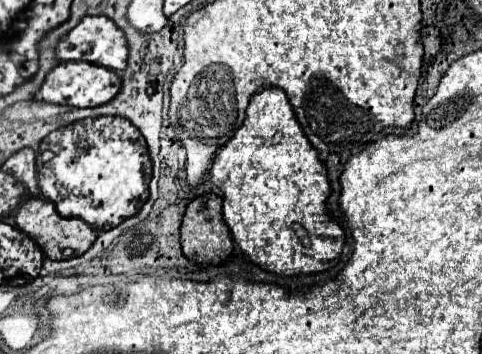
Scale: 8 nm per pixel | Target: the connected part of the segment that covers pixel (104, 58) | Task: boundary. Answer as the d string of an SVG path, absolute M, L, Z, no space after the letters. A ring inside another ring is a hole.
M85 17L75 29L69 31L57 45L57 57L63 61L89 61L95 65L103 65L113 71L121 71L127 67L129 47L123 31L107 17Z

